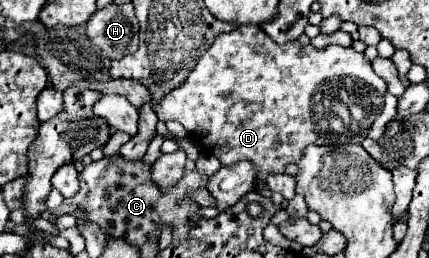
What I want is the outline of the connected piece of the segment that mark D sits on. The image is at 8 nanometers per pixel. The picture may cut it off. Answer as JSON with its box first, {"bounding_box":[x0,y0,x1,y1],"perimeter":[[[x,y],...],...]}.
{"bounding_box":[152,24,396,188],"perimeter":[[[244,24],[228,34],[218,34],[214,44],[204,52],[204,56],[198,60],[198,64],[194,66],[192,74],[186,78],[184,86],[172,90],[172,94],[164,96],[164,100],[160,102],[152,102],[152,110],[156,110],[158,120],[168,122],[168,120],[176,120],[180,122],[190,134],[196,134],[200,138],[200,146],[210,150],[220,162],[222,166],[232,166],[238,160],[252,160],[258,166],[258,184],[256,188],[264,188],[264,178],[270,172],[284,172],[284,166],[290,162],[298,162],[302,156],[302,150],[308,144],[362,144],[362,140],[372,138],[378,140],[384,134],[384,126],[396,116],[396,96],[386,92],[386,82],[372,70],[370,62],[364,58],[364,54],[358,54],[354,48],[340,48],[340,46],[328,46],[324,50],[316,50],[314,46],[302,46],[298,44],[298,40],[286,42],[286,44],[278,44],[272,42],[272,38],[268,38],[268,34],[264,34],[264,30],[256,24]]]}

